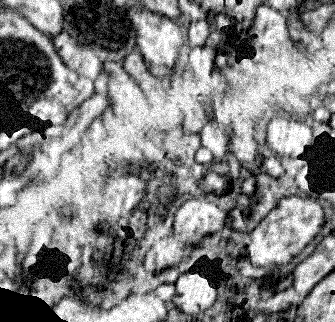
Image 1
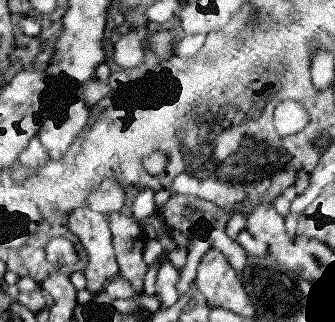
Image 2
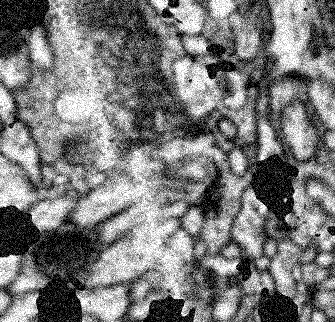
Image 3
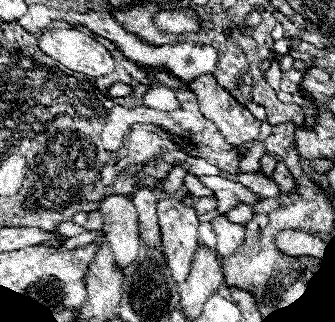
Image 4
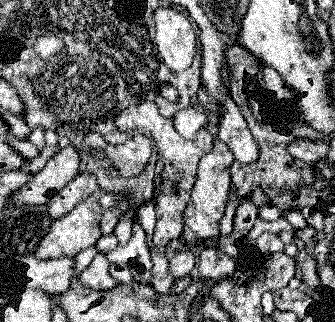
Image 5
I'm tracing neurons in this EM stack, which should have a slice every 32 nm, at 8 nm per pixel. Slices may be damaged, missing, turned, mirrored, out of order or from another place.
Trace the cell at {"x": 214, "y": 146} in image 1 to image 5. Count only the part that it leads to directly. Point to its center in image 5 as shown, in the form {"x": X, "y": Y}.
{"x": 189, "y": 122}

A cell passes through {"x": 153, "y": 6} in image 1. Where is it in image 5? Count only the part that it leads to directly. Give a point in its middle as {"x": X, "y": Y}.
{"x": 55, "y": 276}

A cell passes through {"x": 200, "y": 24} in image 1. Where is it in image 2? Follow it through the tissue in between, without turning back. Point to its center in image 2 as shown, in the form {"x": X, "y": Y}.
{"x": 198, "y": 315}

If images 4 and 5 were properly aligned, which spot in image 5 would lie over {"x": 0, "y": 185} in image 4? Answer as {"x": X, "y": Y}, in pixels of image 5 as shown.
{"x": 40, "y": 45}

